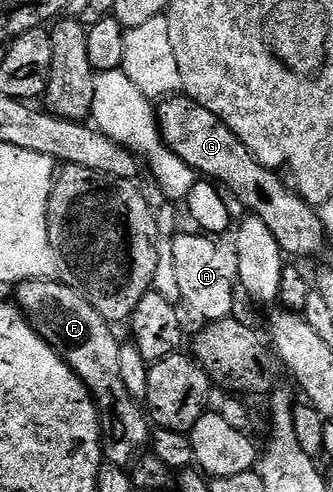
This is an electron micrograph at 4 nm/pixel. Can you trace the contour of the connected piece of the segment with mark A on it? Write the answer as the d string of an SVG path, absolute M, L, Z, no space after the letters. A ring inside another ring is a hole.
M181 233L170 240L182 302L187 303L206 322L230 318L233 314L239 278L235 240L227 237L216 241L206 234L193 233Z

